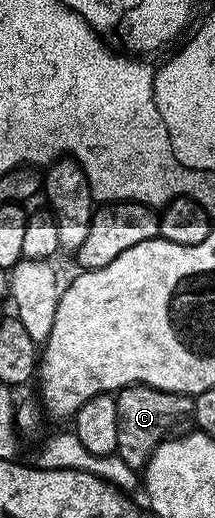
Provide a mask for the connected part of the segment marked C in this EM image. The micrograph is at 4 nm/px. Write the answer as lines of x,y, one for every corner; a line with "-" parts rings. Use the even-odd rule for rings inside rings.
129,384
116,393
118,401
118,429
116,446
118,455
135,470
145,469
148,458
160,446
160,442
172,436
185,436
195,427
195,397
185,396
179,392
161,392
147,384

